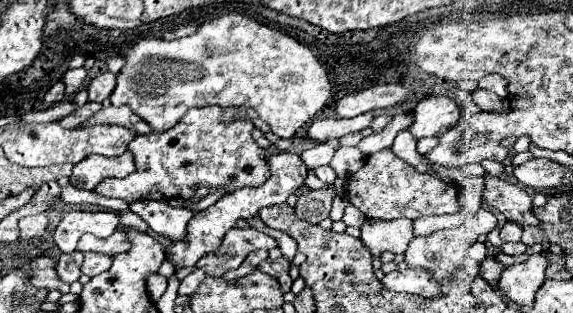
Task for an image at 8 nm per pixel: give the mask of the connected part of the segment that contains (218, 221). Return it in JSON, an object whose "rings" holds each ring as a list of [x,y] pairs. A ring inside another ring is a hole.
{"rings":[[[276,153],[276,155],[270,155],[268,157],[268,167],[270,167],[270,177],[268,177],[268,181],[264,185],[236,189],[234,193],[224,195],[212,207],[208,207],[206,211],[196,213],[190,219],[190,225],[188,225],[188,243],[178,243],[176,241],[174,247],[168,253],[168,259],[174,263],[174,267],[178,267],[178,269],[180,267],[192,267],[202,255],[212,253],[212,249],[218,247],[218,241],[222,241],[224,233],[230,227],[234,227],[234,223],[238,219],[256,217],[260,209],[284,203],[300,185],[304,185],[304,179],[306,179],[306,173],[308,173],[306,165],[302,163],[300,155],[296,155],[296,153]]]}

